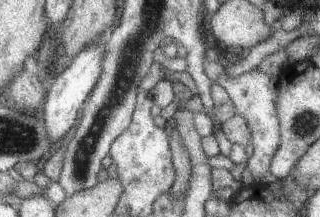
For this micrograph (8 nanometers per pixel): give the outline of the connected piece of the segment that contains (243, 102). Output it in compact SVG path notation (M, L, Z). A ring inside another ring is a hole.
M204 57L203 66L205 73L213 83L218 83L226 90L228 96L234 103L236 114L244 117L247 128L250 131L250 145L247 166L252 172L256 184L260 178L269 171L272 157L279 147L281 132L279 130L279 118L277 115L277 99L279 98L279 76L266 74L261 70L254 69L249 73L237 77L230 77L226 74L223 61L211 62Z

